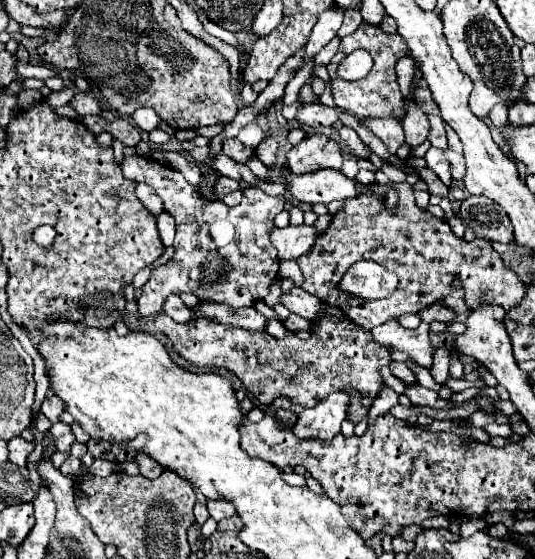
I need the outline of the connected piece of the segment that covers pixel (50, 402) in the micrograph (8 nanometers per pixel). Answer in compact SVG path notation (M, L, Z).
M48 394L41 405L41 412L53 423L58 420L61 413L65 411L63 401L56 395Z

